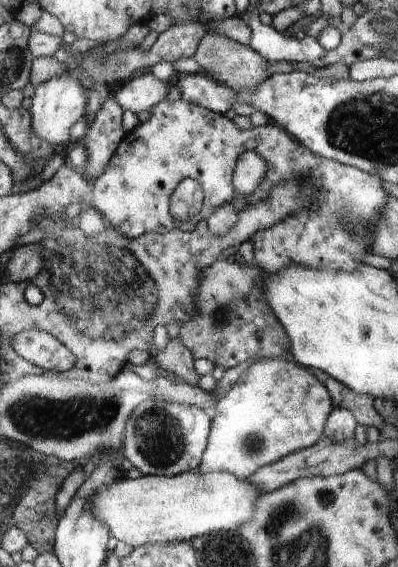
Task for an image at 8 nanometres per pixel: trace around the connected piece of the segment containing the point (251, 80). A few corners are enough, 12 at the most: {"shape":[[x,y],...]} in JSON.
{"shape":[[209,31],[194,59],[214,80],[255,90],[269,61]]}

